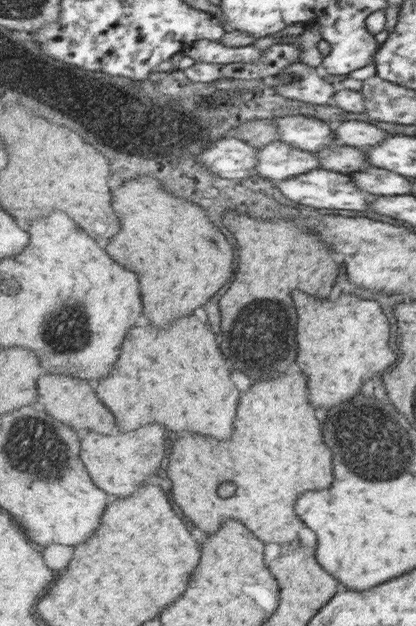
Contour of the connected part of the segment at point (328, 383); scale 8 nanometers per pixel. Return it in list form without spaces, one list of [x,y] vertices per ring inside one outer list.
[[[306,292],[294,294],[294,302],[300,314],[300,328],[298,328],[298,344],[300,344],[300,358],[298,364],[310,378],[310,394],[314,406],[334,408],[342,406],[344,402],[352,400],[360,394],[362,386],[372,380],[376,374],[386,372],[396,362],[396,352],[388,346],[390,342],[390,320],[384,314],[382,306],[374,300],[364,300],[357,295],[340,294],[335,301],[326,298],[312,298]]]

